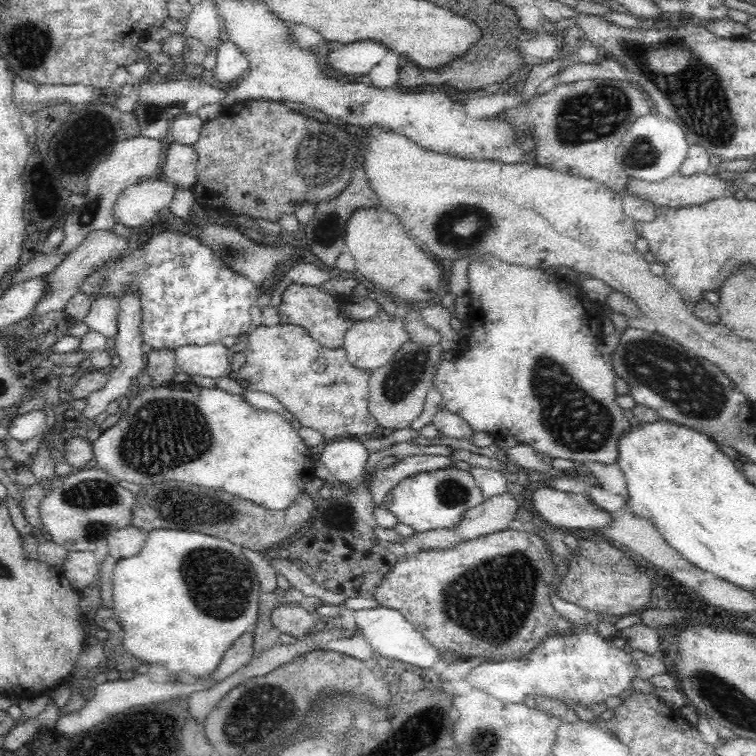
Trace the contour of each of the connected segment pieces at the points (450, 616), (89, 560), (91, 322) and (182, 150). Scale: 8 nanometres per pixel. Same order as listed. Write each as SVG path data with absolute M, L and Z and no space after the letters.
M502 530L490 535L481 535L470 541L463 541L461 544L455 545L450 549L434 549L430 551L411 550L410 553L403 559L397 559L397 563L390 572L386 573L382 582L377 586L375 599L380 607L392 608L400 612L407 622L412 623L412 626L426 639L430 641L432 646L436 647L438 654L446 654L453 652L455 658L470 658L471 656L481 656L490 662L502 662L512 659L521 659L526 656L541 640L551 636L562 636L569 633L573 624L569 620L564 619L553 608L550 597L550 586L555 580L556 564L552 562L554 556L546 550L546 541L538 536L526 534L526 532L518 532L516 530Z
M68 552L66 562L62 564L63 578L74 590L82 591L99 580L100 563L92 552Z
M104 295L91 302L89 313L83 318L83 322L106 338L115 338L118 315L119 300Z
M173 143L167 151L162 172L179 188L192 189L197 177L198 153L193 146Z

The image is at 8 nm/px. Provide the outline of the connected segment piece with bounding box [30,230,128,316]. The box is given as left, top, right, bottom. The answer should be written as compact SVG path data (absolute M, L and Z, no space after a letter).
M96 230L96 232L90 232L80 246L68 253L51 273L45 274L46 283L48 283L47 291L43 297L40 297L30 315L42 316L46 312L64 310L69 298L81 291L83 283L94 272L96 266L106 264L106 262L110 262L110 260L114 260L118 256L123 256L127 252L127 248L128 239L116 235L114 231Z

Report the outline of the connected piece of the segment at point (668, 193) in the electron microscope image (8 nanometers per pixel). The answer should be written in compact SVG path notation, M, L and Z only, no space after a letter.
M679 172L660 182L646 182L633 177L626 178L625 193L646 199L656 208L689 207L722 196L722 192L738 192L740 187L730 187L726 181L710 172L682 176Z

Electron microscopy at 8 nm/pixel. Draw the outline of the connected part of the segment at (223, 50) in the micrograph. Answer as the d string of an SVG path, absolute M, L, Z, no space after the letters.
M230 40L222 41L217 50L218 62L214 70L214 79L216 85L226 87L228 82L238 79L249 68L249 63L244 53Z

